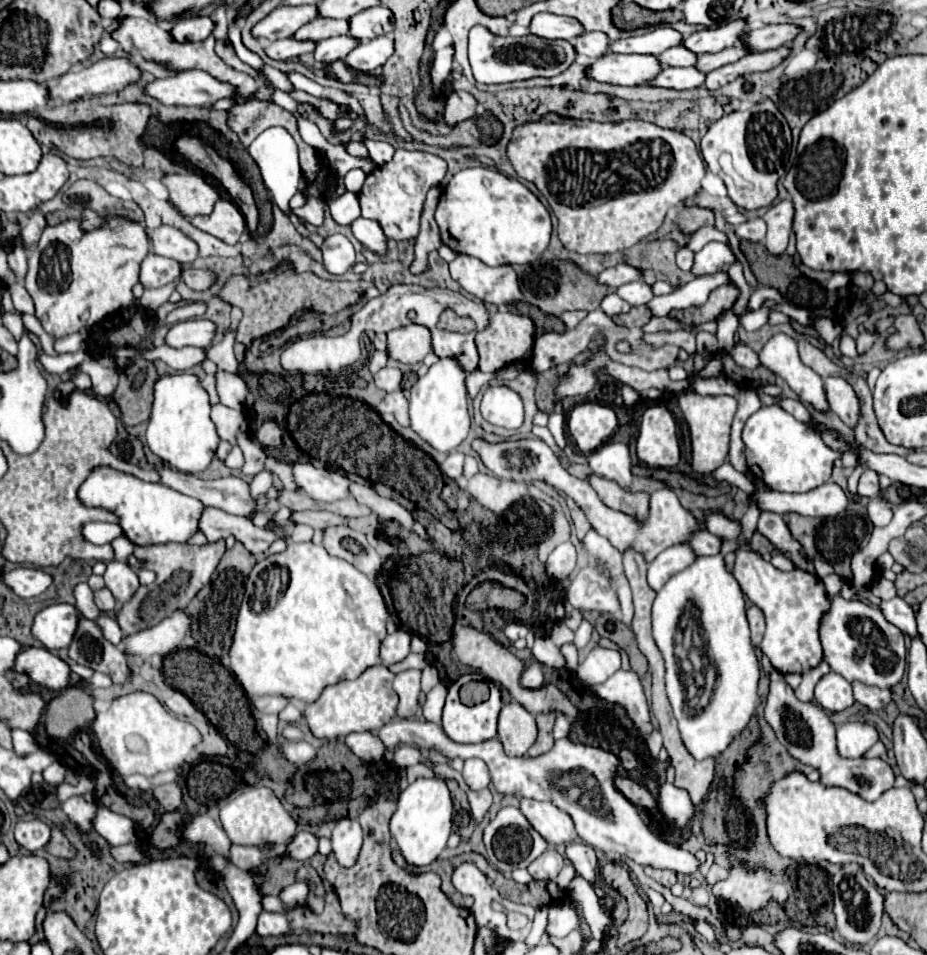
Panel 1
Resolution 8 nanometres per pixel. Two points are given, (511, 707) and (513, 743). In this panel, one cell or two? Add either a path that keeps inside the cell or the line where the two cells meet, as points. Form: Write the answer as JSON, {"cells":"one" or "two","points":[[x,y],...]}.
{"cells":"one","points":[[510,725]]}

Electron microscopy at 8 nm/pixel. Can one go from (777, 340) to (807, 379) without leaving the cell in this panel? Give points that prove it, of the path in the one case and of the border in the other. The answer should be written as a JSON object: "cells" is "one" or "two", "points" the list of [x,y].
{"cells":"one","points":[[788,369]]}

